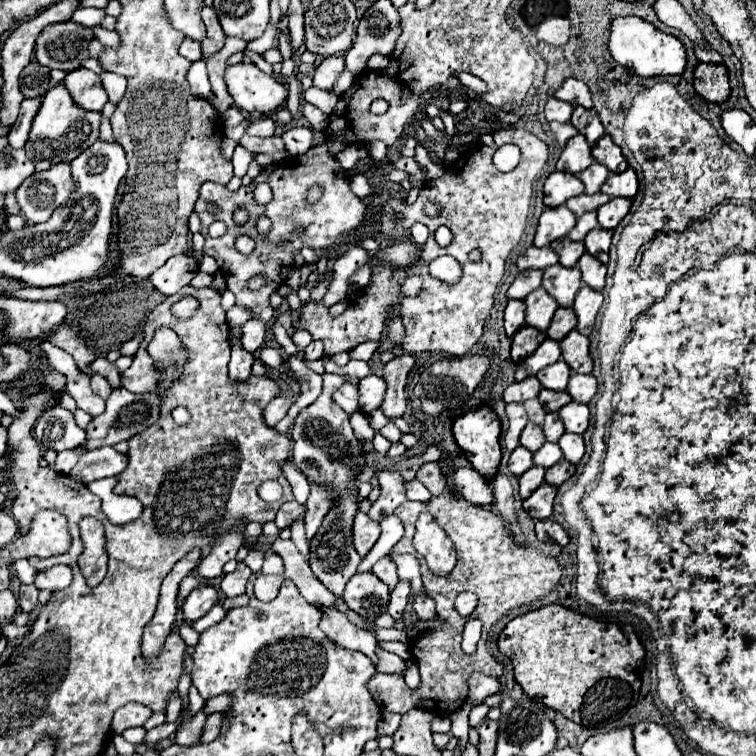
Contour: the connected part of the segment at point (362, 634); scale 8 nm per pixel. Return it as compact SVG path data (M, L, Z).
M323 609L321 629L323 629L323 633L327 633L327 637L331 637L331 641L337 641L337 645L343 645L347 649L357 649L377 663L375 635L361 627L355 627L341 611Z

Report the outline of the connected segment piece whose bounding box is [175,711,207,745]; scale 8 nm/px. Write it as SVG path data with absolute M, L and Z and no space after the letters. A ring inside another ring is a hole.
M199 711L187 725L181 725L175 733L175 741L181 745L197 745L199 743L199 733L203 731L207 715L203 711Z

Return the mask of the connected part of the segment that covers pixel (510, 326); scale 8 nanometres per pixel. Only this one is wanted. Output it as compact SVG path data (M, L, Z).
M511 299L505 309L505 331L509 337L513 337L525 323L525 303Z

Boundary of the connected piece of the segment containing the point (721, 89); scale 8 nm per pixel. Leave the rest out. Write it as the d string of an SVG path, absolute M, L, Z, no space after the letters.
M699 63L693 71L693 85L697 93L711 103L723 103L727 101L731 87L729 87L729 75L727 67L723 63Z

